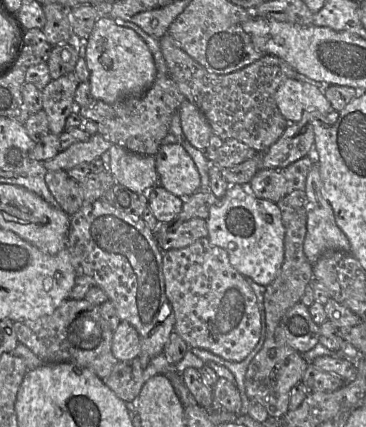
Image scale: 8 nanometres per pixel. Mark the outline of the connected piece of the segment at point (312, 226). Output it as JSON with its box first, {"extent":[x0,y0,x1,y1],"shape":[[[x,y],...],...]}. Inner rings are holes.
{"extent":[304,163,350,265],"shape":[[[317,163],[313,164],[307,176],[305,193],[308,202],[304,253],[308,261],[314,265],[326,251],[350,252],[347,236],[336,224],[334,211],[323,194]]]}

